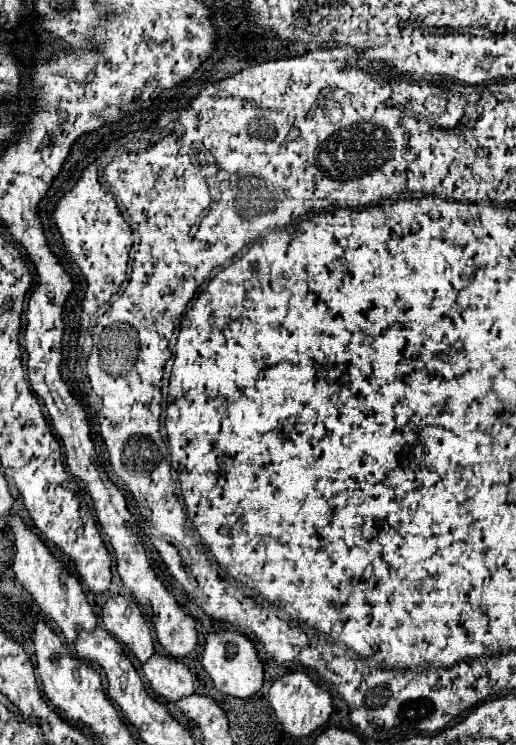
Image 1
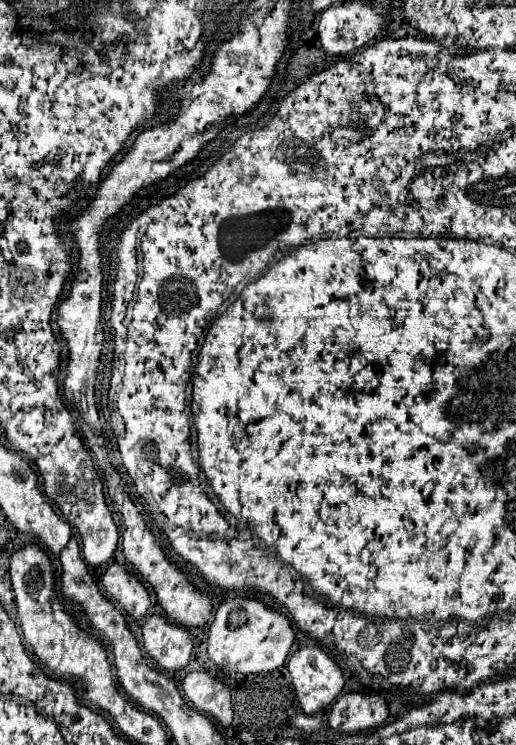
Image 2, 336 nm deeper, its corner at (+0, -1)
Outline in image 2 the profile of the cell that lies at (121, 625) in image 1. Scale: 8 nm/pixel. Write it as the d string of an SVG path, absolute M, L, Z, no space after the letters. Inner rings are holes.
M112 563L108 571L102 575L102 585L106 593L134 619L146 615L150 607L150 597L144 583L122 565Z

